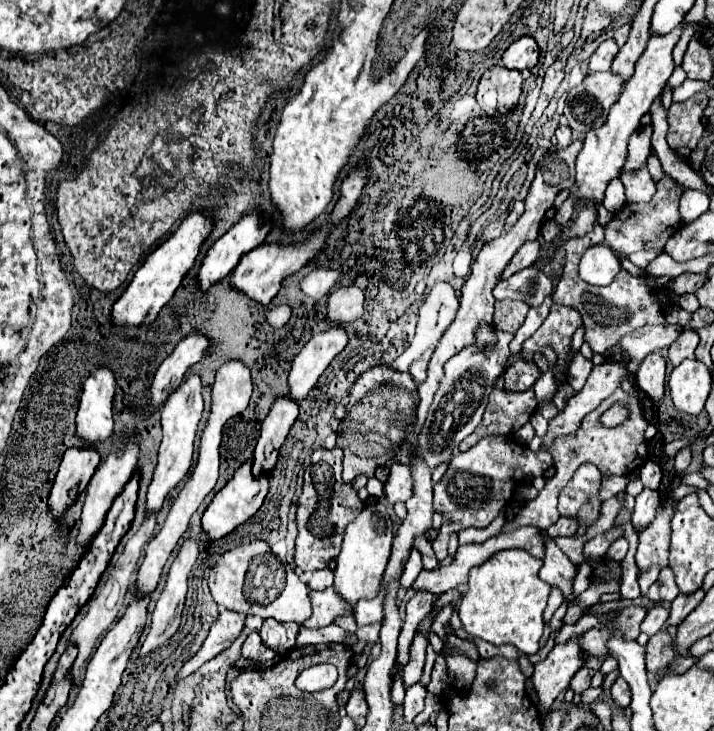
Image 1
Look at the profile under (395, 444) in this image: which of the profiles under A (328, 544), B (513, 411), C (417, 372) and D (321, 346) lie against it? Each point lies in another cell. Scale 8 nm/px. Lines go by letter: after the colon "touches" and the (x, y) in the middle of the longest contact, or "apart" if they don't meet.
A: touches (341, 465)
B: apart
C: touches (413, 379)
D: apart

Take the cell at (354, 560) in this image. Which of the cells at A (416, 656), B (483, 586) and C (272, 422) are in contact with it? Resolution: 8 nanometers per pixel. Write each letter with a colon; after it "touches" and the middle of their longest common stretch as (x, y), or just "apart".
A: apart
B: apart
C: apart

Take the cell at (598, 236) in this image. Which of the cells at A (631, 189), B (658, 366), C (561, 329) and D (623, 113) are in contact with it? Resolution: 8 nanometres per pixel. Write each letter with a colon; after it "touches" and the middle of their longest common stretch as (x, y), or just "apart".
A: apart
B: apart
C: touches (574, 309)
D: touches (580, 235)

